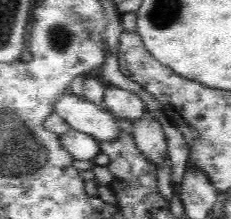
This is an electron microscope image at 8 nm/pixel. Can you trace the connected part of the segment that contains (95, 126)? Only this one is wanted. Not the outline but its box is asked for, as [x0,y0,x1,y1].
[54,94,122,141]

